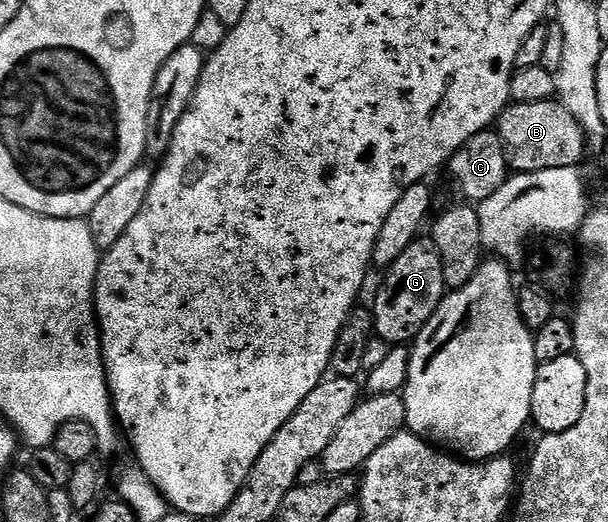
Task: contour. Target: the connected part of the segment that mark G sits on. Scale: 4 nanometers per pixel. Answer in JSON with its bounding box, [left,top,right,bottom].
[370,239,446,347]

